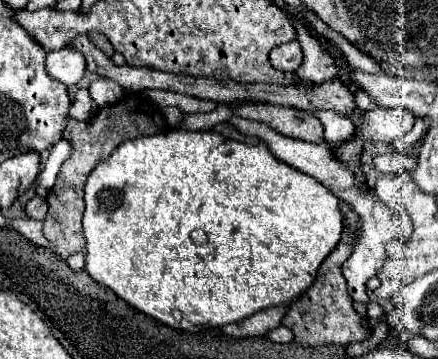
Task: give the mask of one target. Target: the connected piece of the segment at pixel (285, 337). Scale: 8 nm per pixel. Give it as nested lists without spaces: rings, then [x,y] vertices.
[[[279,326],[277,330],[273,328],[271,332],[267,332],[265,340],[271,340],[271,342],[291,342],[293,340],[293,332],[289,332],[289,328],[285,328],[285,326]]]

